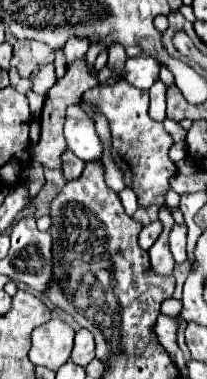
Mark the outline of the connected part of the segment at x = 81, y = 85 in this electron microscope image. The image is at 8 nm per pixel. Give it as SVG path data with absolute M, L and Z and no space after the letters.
M85 59L81 61L75 61L73 65L67 67L67 73L61 81L57 81L45 95L45 105L43 105L43 113L41 113L41 137L39 137L39 143L35 147L29 149L31 153L31 159L33 161L39 161L43 167L61 167L61 153L67 149L65 145L65 137L63 137L63 123L65 123L65 107L67 105L73 105L73 103L79 103L83 93L91 87L95 87L99 81L97 77L91 77L87 73L87 67L85 67Z

